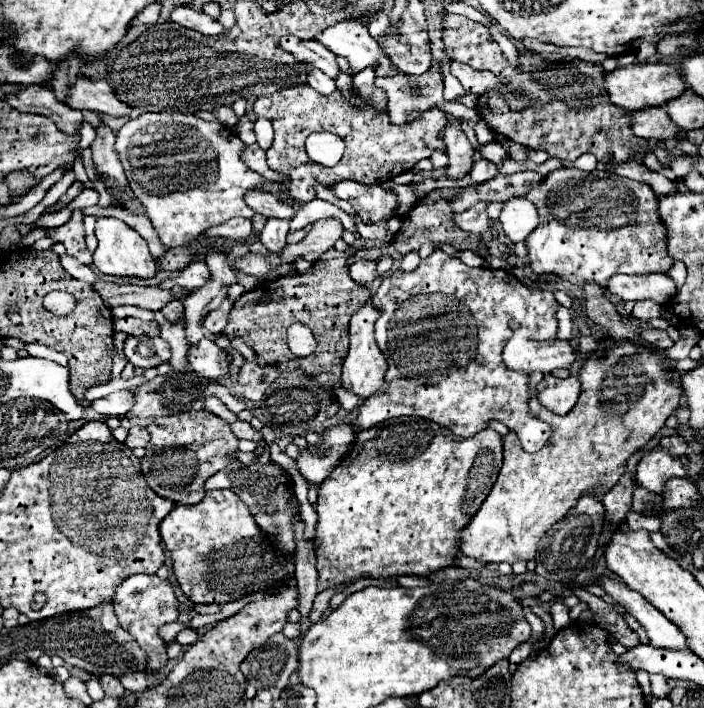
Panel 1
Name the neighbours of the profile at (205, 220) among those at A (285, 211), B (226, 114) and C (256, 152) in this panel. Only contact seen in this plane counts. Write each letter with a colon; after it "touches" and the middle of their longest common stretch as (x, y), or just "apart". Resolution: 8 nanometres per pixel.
A: touches (246, 202)
B: touches (224, 125)
C: touches (248, 165)

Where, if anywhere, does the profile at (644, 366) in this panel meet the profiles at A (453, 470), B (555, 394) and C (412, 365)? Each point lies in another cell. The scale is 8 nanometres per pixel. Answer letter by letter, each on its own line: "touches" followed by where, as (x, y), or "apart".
A: touches (484, 497)
B: touches (570, 409)
C: touches (540, 420)

